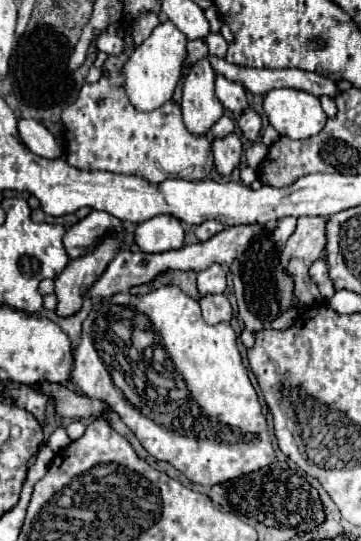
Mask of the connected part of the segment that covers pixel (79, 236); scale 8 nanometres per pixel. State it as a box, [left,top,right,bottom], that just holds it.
[64,210,126,258]

